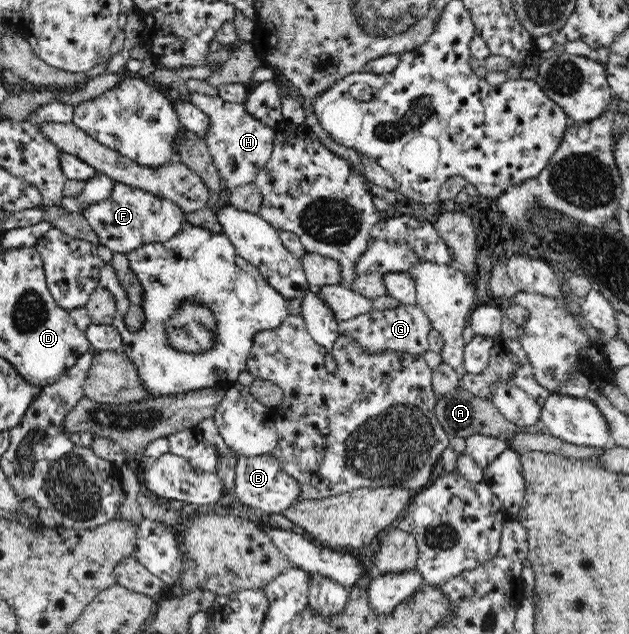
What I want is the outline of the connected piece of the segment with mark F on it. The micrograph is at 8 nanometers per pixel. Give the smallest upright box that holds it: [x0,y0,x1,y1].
[85,181,188,253]

